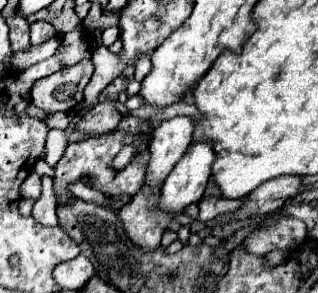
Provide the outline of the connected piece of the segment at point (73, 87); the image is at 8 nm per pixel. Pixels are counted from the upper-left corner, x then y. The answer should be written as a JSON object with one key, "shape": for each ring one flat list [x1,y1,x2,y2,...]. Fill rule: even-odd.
{"shape":[[81,60,73,68,61,68,51,76,39,78,33,84,33,104,47,114,67,112,81,104,83,88,91,80,93,64,91,60]]}

